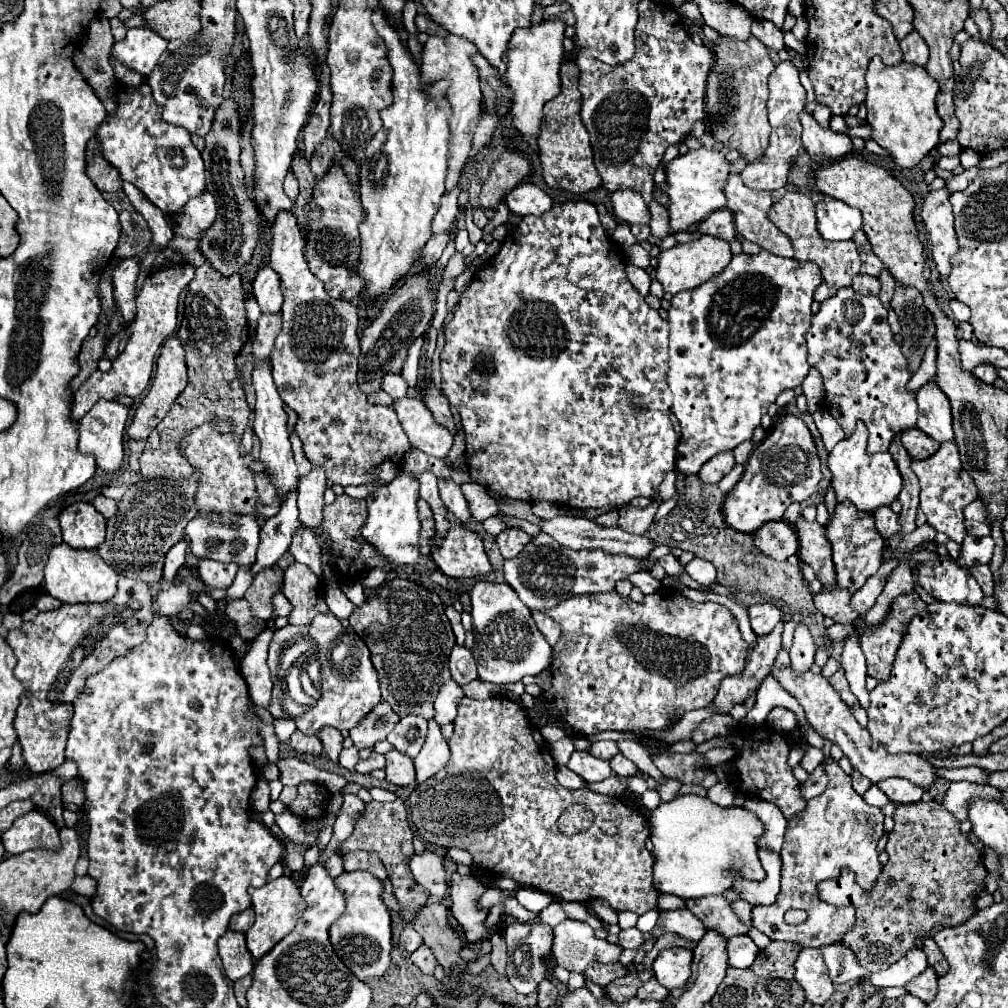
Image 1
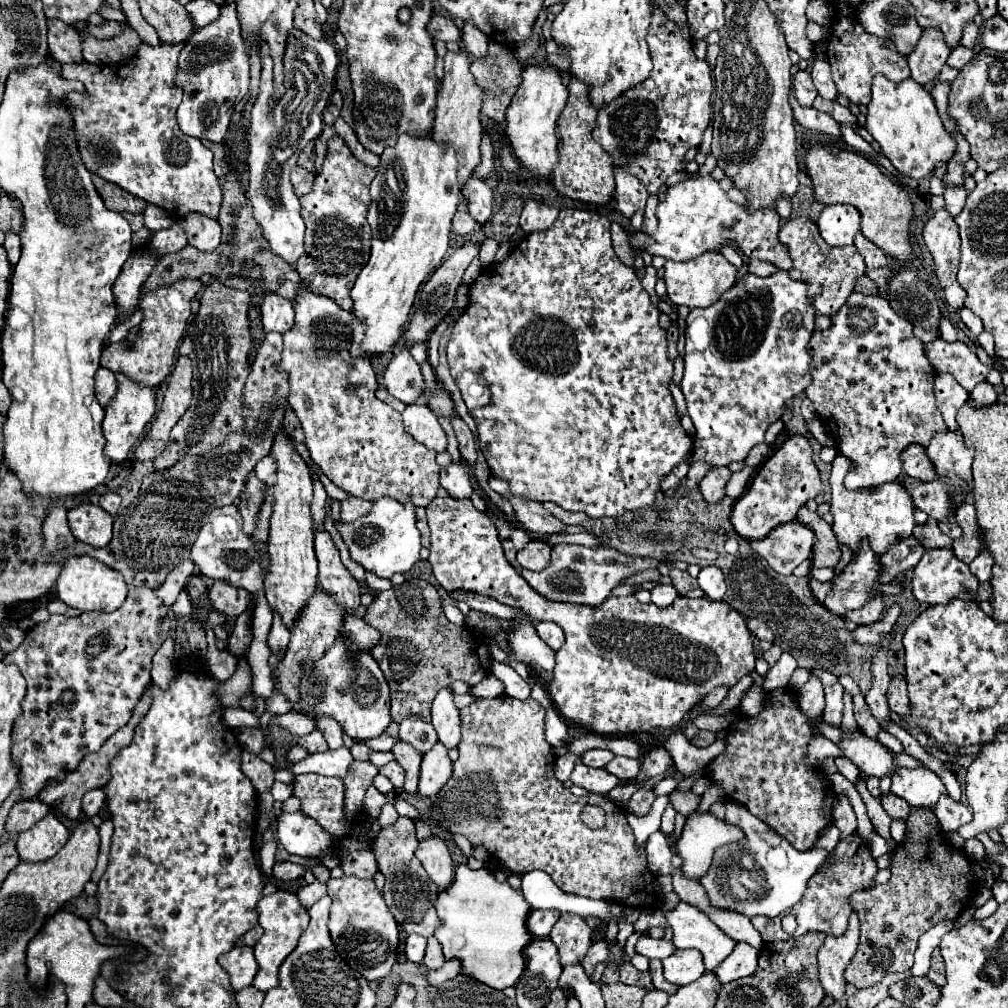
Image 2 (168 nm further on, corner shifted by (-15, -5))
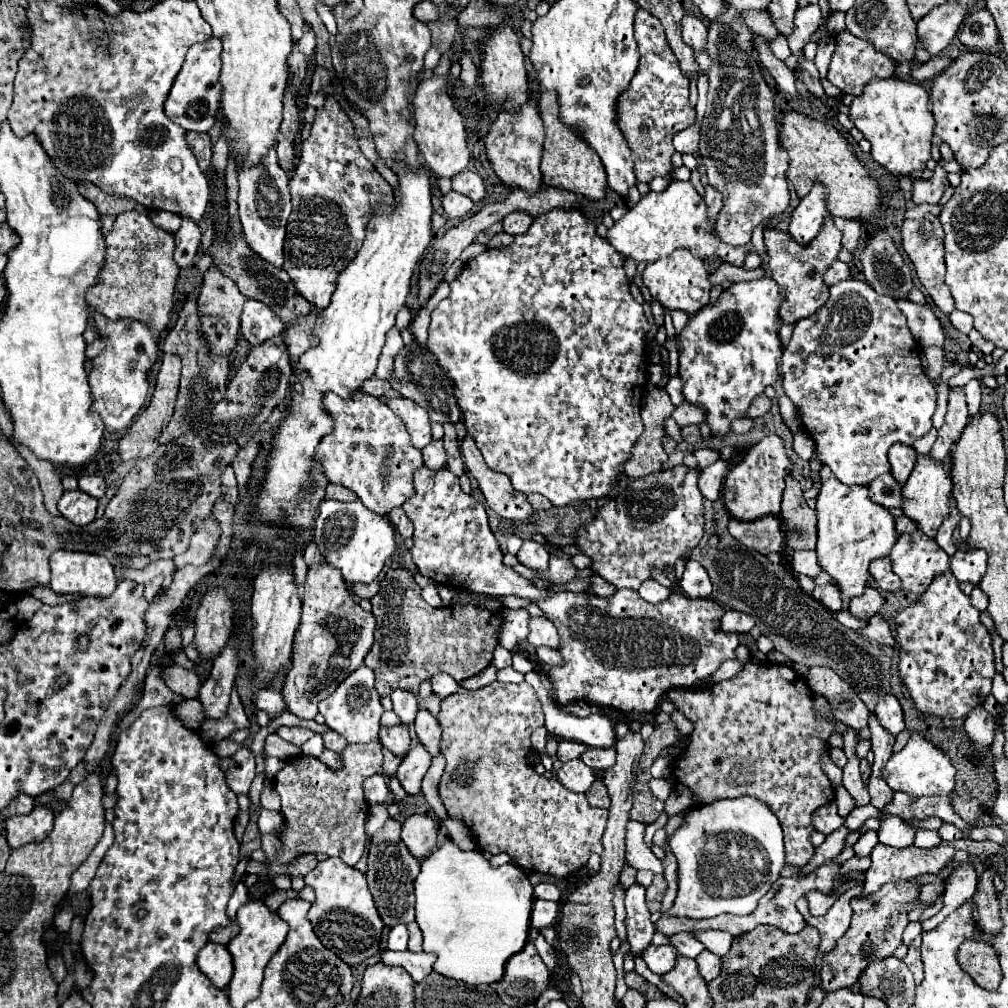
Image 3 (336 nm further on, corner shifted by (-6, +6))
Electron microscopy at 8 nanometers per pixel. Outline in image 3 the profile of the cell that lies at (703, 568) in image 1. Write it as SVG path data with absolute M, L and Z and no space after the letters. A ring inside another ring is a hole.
M696 560L686 562L686 570L684 570L684 576L678 586L688 598L708 598L712 592L710 578L708 578L704 566Z

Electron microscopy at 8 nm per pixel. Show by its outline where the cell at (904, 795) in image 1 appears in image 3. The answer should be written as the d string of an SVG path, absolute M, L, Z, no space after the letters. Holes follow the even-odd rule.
M912 732L908 744L898 754L890 756L884 776L886 776L886 784L894 792L904 792L904 794L918 796L918 798L920 796L940 796L940 794L950 794L954 790L956 768L952 766L946 752L942 752L936 744L926 740L920 732Z

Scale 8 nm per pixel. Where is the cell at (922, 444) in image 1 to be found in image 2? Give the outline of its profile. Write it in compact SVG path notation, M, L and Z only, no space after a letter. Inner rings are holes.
M909 445L903 451L903 473L921 481L931 481L937 477L935 465L931 463L931 459L927 459L923 445Z

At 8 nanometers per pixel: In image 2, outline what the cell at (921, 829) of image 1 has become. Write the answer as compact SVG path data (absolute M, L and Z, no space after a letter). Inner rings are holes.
M911 809L907 817L907 831L901 843L897 843L895 859L893 859L893 871L891 879L883 885L875 885L867 891L855 891L849 895L849 905L859 915L861 923L861 941L855 957L847 965L847 981L855 987L871 987L879 983L885 975L891 973L905 973L913 965L913 953L917 949L919 937L941 921L955 921L969 905L971 905L971 886L973 885L973 871L969 857L951 847L945 841L945 835L941 831L939 819L933 809Z

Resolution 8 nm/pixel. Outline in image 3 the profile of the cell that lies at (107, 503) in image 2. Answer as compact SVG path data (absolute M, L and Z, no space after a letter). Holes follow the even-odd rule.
M84 474L78 478L78 488L84 490L86 494L94 496L94 498L102 498L106 492L104 480L100 476L90 476L90 474Z

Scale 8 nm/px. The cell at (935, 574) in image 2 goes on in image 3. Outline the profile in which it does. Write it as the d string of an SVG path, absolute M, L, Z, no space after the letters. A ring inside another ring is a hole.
M922 532L900 534L890 552L892 570L900 576L902 588L914 594L924 594L936 574L948 572L950 556Z

